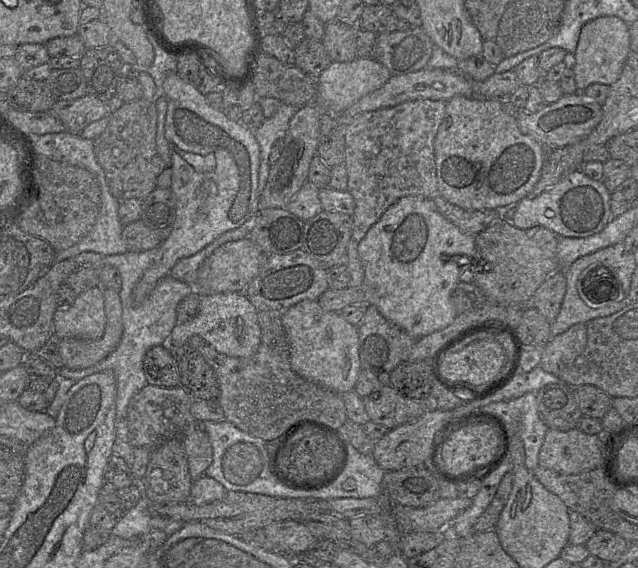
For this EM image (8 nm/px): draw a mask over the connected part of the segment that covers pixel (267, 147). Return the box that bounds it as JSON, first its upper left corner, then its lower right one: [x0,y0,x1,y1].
[254,103,299,193]

